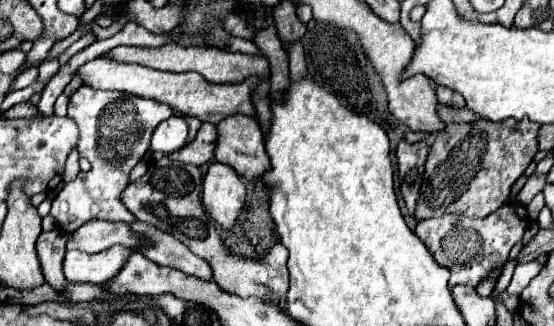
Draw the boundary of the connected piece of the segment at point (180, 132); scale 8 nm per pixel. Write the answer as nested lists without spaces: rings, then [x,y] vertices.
[[[172,114],[168,120],[160,122],[158,128],[154,130],[150,148],[156,152],[172,154],[182,146],[186,146],[186,140],[188,140],[188,122],[182,116]]]

